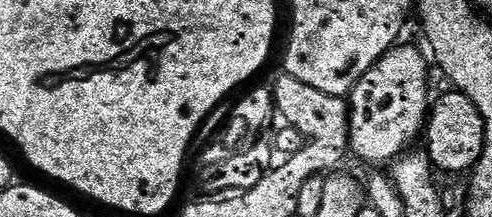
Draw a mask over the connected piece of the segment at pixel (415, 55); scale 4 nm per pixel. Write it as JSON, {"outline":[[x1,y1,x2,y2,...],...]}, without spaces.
{"outline":[[395,46,390,49,390,51,384,53,380,59,375,62,369,70,366,71,365,74,354,83,354,88,351,90,348,97,348,107,350,110,350,143,348,145,349,151,351,153,354,152,359,156,360,159,363,160,366,164,374,164,370,166,386,166,391,162,398,159,399,156,402,155,403,152,407,151,411,147,410,144,414,139,421,137,423,135,424,129,426,127,426,122,428,119,428,99,426,100,426,95,430,92,430,72,426,69,426,60,427,57,424,55,422,57,422,52,418,48,402,48,403,46]]}

